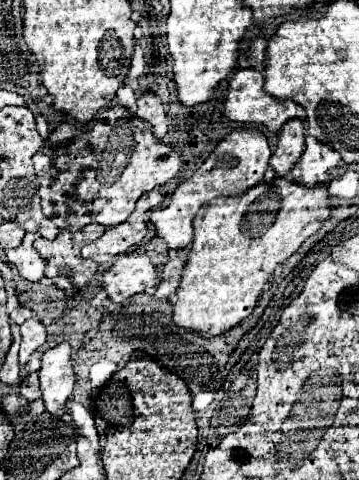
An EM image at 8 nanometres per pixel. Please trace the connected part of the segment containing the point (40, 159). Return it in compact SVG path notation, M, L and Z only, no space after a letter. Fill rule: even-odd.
M113 106L105 110L89 130L81 130L75 122L61 122L43 142L43 150L35 154L33 168L39 178L39 198L41 208L47 218L63 230L81 230L85 224L97 222L103 226L115 226L125 222L135 210L135 202L141 194L161 186L177 176L181 168L181 154L175 146L163 144L151 134L151 126L141 118L133 116L125 106Z

